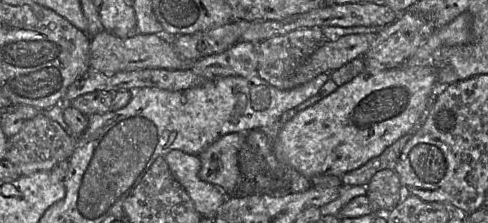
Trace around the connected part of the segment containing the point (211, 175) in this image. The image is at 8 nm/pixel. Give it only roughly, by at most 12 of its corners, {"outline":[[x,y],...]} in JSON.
{"outline":[[230,133],[198,155],[200,179],[228,196],[248,180],[238,154],[245,133]]}

